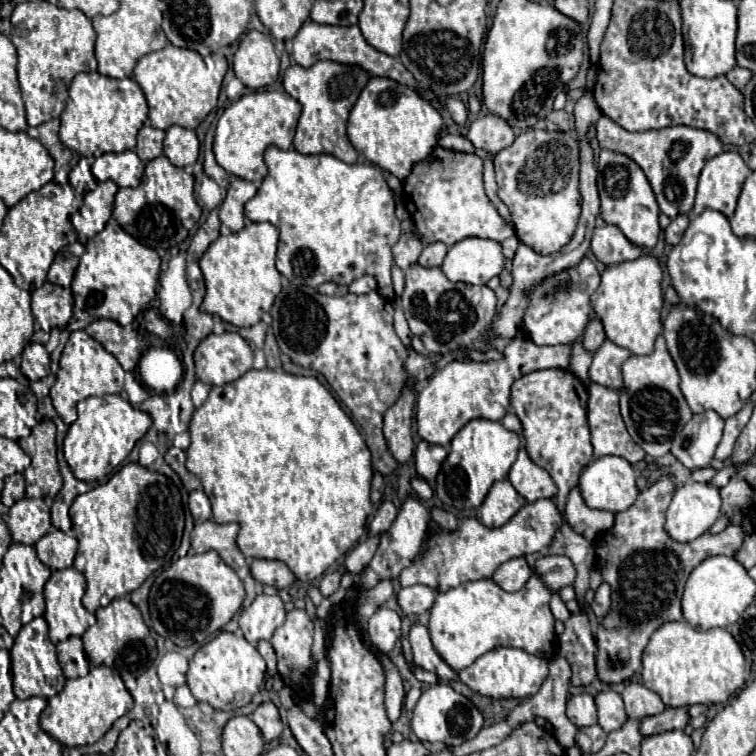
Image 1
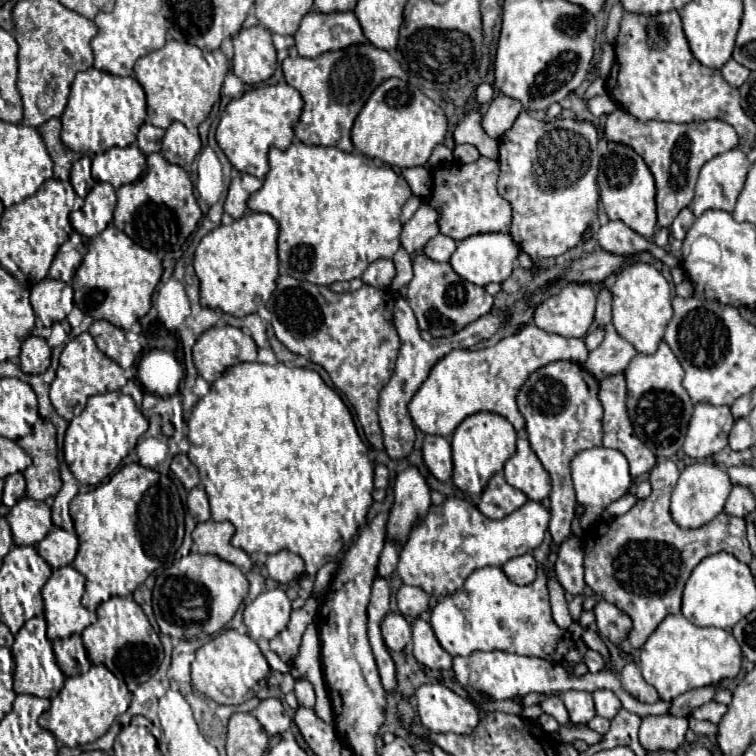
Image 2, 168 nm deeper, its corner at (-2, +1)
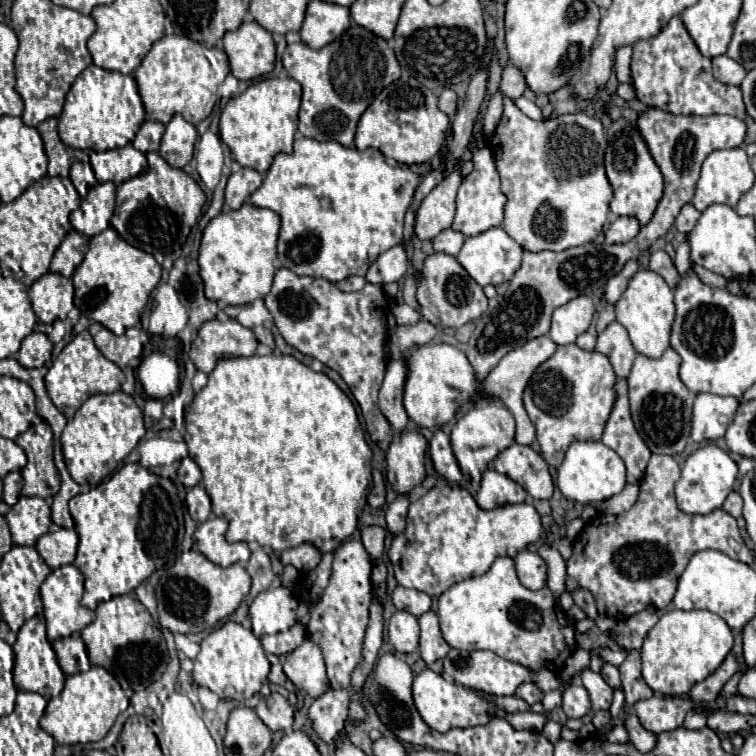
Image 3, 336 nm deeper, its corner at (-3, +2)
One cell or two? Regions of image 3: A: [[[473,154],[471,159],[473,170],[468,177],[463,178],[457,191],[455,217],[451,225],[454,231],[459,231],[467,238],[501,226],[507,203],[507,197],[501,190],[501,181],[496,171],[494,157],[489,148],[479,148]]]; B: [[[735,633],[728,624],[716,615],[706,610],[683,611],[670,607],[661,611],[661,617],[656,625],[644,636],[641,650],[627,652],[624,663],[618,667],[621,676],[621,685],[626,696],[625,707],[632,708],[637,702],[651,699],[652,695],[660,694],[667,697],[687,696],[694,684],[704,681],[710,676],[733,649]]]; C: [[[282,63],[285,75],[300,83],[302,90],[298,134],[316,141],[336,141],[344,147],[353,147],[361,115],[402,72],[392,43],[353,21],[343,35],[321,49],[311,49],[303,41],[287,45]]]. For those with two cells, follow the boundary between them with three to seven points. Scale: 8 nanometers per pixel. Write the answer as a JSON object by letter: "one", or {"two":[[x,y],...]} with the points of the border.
{"A":"one","B":{"two":[[641,650],[641,677],[655,693]]},"C":"one"}

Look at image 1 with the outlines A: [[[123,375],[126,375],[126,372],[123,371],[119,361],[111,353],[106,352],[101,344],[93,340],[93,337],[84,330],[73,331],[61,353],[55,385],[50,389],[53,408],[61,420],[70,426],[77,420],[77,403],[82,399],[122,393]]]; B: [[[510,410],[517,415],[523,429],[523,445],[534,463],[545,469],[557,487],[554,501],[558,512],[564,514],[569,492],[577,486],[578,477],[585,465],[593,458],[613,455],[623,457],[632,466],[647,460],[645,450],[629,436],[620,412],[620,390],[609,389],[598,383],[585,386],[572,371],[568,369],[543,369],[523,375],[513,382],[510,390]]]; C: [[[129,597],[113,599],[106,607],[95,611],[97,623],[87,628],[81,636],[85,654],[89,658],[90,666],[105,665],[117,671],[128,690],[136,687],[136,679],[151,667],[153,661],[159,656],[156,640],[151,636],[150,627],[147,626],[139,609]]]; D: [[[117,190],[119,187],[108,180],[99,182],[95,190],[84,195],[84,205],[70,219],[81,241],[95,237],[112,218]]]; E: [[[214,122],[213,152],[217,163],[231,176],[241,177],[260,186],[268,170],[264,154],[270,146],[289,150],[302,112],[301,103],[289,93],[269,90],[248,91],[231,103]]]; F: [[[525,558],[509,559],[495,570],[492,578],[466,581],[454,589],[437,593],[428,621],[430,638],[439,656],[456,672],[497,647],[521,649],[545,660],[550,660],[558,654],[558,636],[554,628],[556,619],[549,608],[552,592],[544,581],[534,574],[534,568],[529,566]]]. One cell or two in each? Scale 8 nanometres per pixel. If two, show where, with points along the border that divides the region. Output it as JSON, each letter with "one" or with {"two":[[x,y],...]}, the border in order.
{"A":"one","B":{"two":[[587,387],[586,416],[594,457]]},"C":"one","D":"one","E":"one","F":{"two":[[534,574],[521,588],[513,591],[505,590],[492,577]]}}

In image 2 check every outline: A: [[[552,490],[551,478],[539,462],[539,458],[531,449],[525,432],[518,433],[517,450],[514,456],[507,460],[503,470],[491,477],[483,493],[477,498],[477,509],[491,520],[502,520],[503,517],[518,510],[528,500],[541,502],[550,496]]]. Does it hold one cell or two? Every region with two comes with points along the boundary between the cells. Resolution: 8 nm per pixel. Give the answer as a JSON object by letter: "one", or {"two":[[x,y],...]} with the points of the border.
{"A":{"two":[[502,471],[504,479],[522,491],[527,498]]}}

